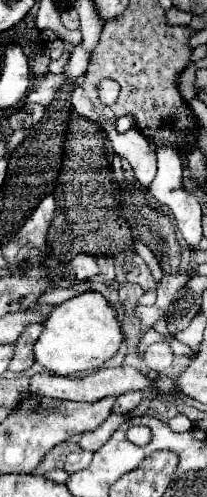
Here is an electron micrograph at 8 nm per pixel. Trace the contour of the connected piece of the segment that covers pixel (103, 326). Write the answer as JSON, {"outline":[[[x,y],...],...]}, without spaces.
{"outline":[[[86,291],[62,305],[54,307],[44,321],[44,331],[34,345],[34,355],[40,365],[56,375],[78,375],[100,369],[112,359],[124,341],[118,315],[100,291]]]}

